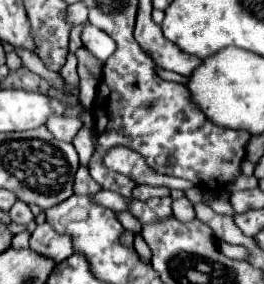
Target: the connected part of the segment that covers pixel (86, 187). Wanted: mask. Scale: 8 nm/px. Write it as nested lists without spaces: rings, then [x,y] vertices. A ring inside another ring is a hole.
[[[81,165],[77,175],[75,175],[75,193],[77,195],[91,195],[91,193],[97,193],[97,191],[101,191],[101,189],[93,181],[93,177],[89,175],[89,167]]]

